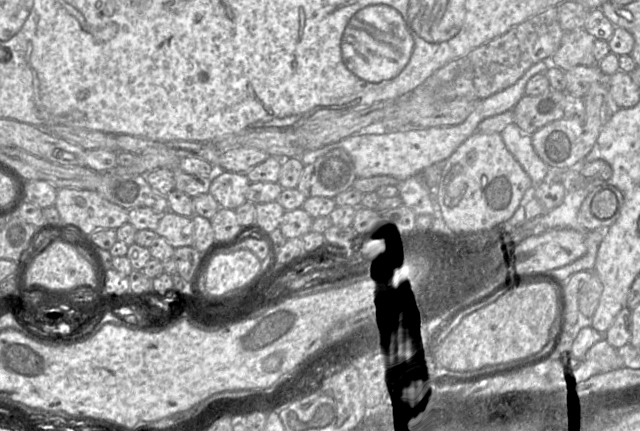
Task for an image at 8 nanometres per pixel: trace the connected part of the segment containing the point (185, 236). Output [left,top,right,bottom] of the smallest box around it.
[157,211,194,249]

